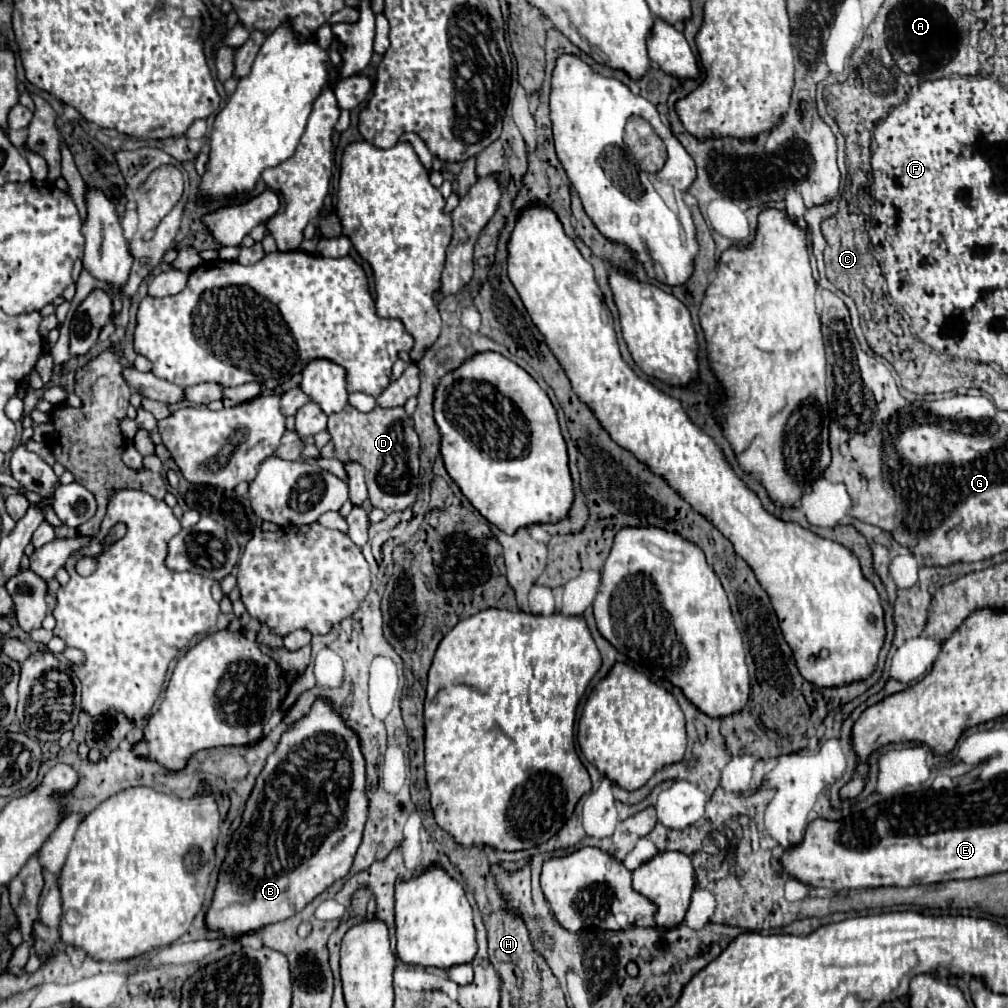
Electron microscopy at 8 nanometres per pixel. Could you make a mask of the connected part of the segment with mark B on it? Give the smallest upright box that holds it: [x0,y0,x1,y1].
[206,698,368,938]

